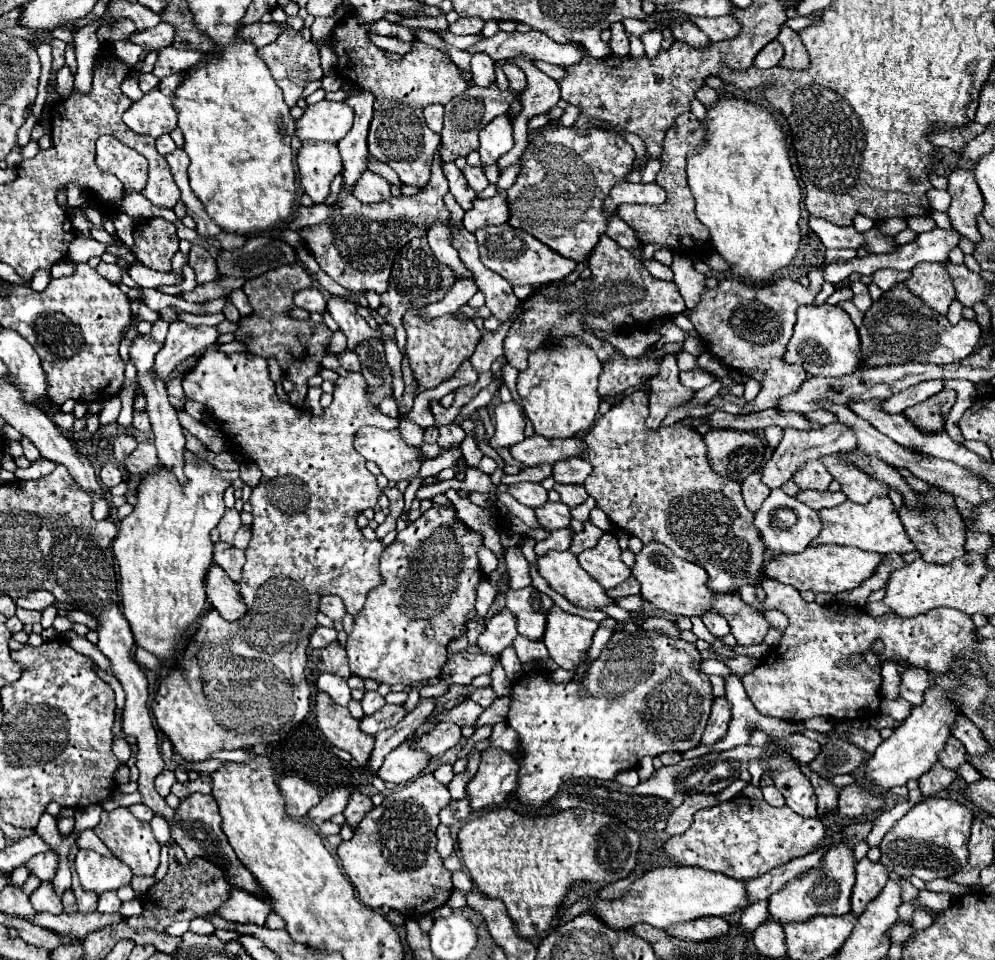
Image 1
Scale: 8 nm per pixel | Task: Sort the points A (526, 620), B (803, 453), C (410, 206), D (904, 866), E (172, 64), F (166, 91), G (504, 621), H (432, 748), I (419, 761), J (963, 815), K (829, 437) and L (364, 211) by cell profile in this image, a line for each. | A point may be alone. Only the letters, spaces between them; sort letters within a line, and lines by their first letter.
A
B K
C L
D J
E
F
G
H
I

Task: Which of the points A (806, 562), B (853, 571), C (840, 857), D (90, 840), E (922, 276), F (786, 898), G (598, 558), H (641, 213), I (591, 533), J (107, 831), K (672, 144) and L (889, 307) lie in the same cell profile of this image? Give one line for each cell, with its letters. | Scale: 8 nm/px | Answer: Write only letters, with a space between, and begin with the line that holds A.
A B
C F
D
E
G
H K
I
J
L

